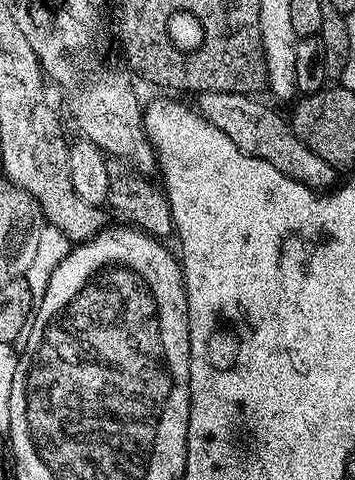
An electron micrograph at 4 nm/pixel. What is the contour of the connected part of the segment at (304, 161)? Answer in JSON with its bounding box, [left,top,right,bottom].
[199,92,337,190]

